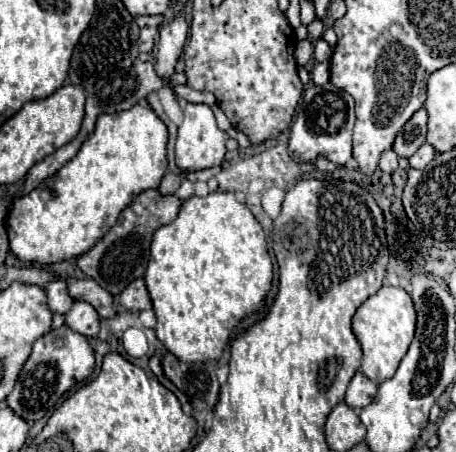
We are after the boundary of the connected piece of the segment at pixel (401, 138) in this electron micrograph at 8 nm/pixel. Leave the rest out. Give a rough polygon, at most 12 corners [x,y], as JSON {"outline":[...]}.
{"outline":[[421,108],[403,126],[393,144],[409,158],[425,144],[427,112]]}

